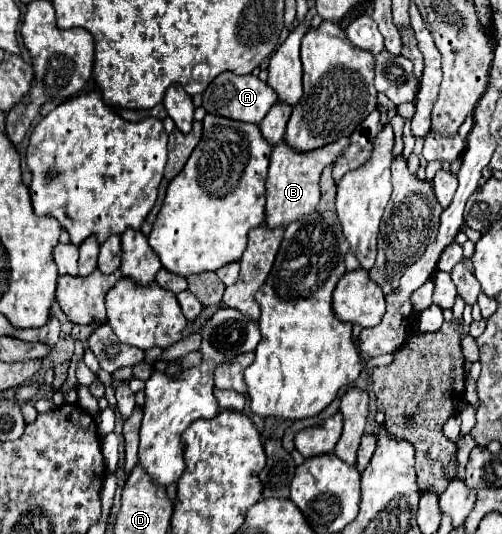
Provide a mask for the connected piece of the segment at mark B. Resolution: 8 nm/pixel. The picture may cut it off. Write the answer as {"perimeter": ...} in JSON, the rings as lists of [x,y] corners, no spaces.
{"perimeter":[[[339,139],[335,143],[329,143],[317,151],[309,153],[297,153],[289,149],[283,141],[275,145],[271,153],[271,165],[267,175],[267,207],[265,207],[265,225],[269,229],[275,227],[287,227],[287,223],[295,219],[303,219],[311,215],[311,211],[317,209],[319,203],[319,177],[321,171],[333,163],[349,145],[349,139]]]}

